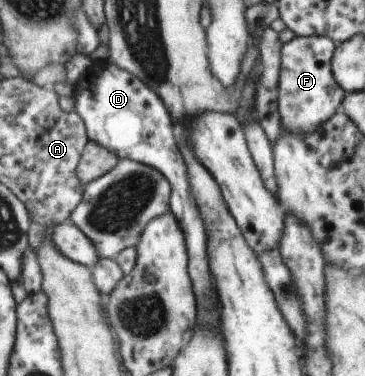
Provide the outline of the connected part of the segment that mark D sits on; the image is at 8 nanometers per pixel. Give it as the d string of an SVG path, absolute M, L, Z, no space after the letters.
M108 60L106 69L94 79L84 80L82 91L75 99L75 110L83 116L91 140L115 152L120 158L128 158L154 167L160 171L172 187L171 213L176 215L188 243L191 257L189 272L195 287L198 303L198 324L202 327L220 327L223 307L214 283L212 283L211 266L208 257L208 233L204 217L200 213L196 195L192 191L192 179L184 155L180 153L174 128L174 117L168 111L166 101L146 85L140 77L118 67Z

